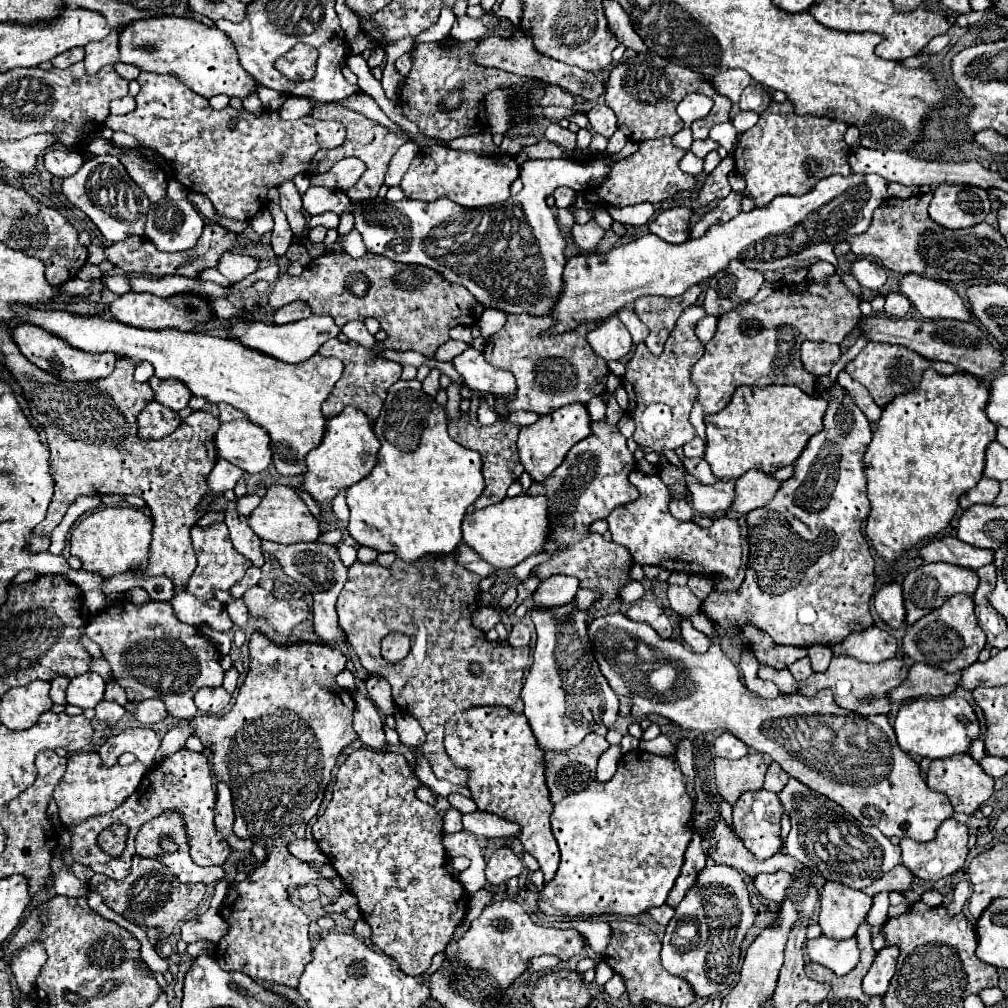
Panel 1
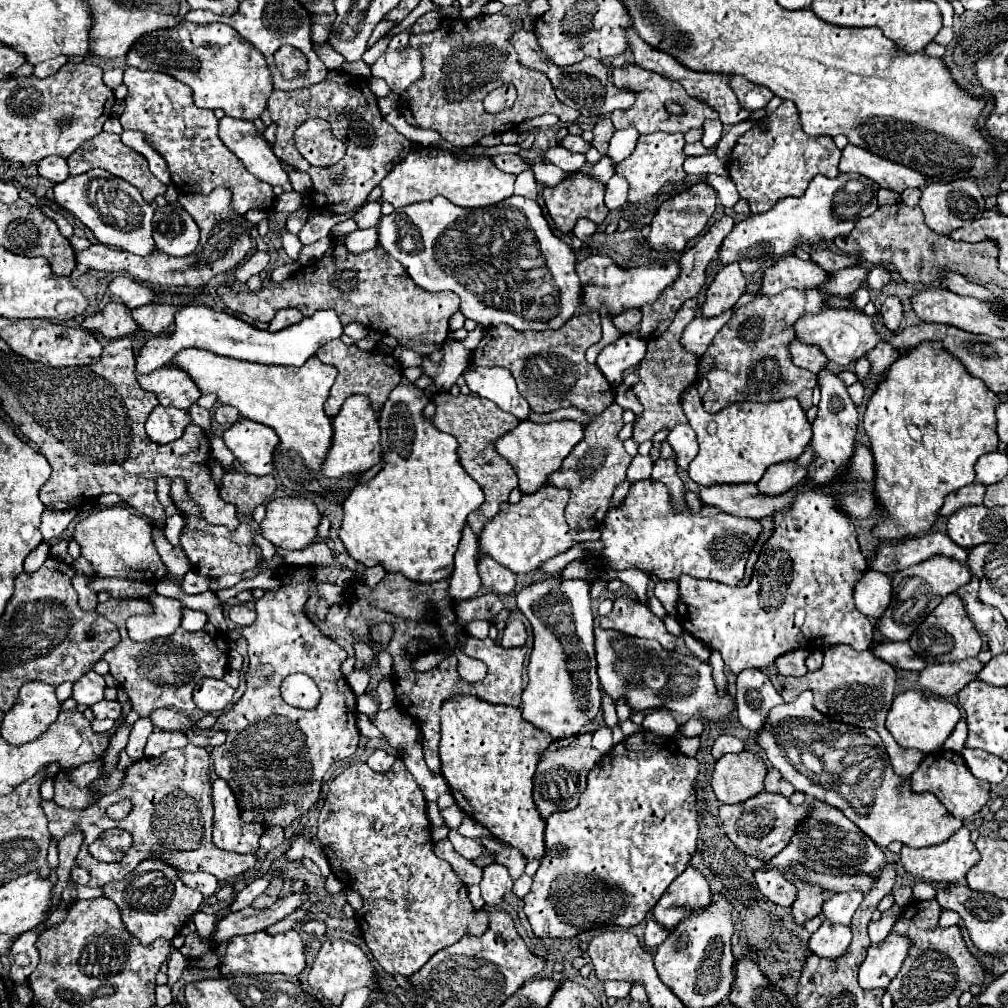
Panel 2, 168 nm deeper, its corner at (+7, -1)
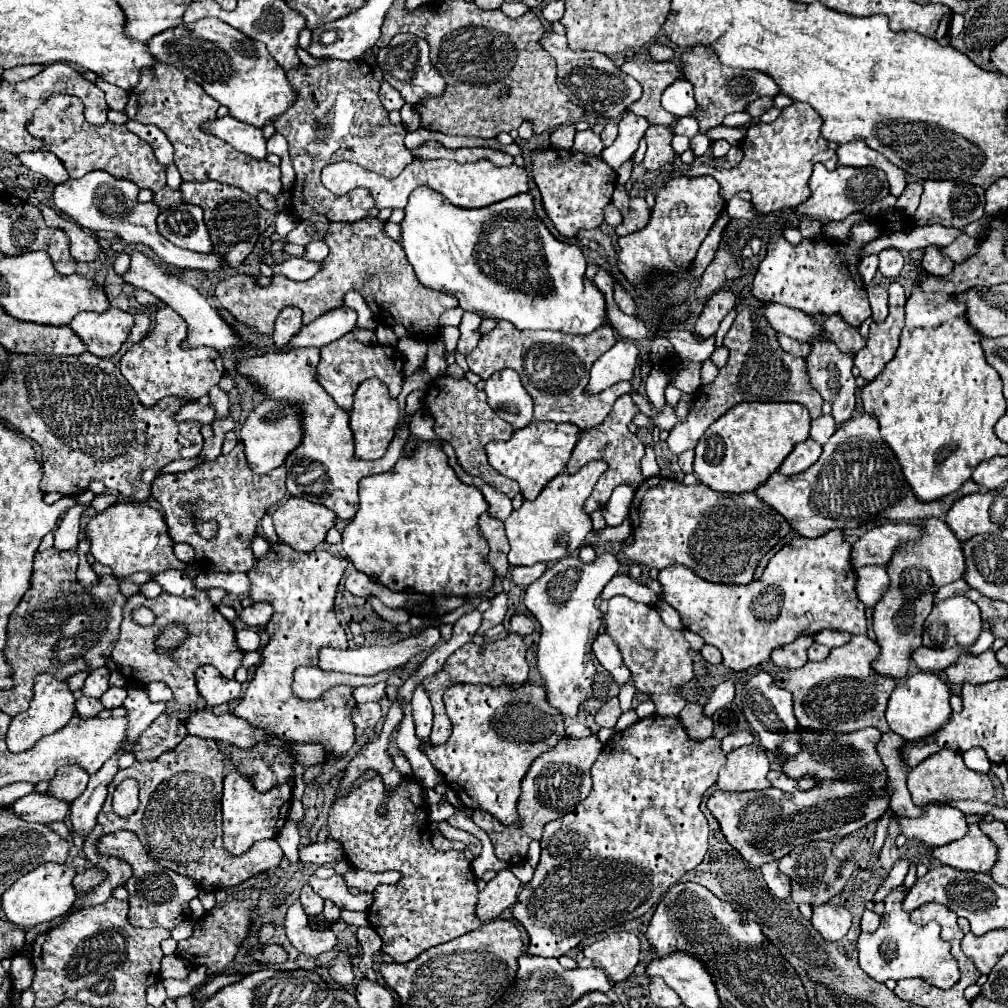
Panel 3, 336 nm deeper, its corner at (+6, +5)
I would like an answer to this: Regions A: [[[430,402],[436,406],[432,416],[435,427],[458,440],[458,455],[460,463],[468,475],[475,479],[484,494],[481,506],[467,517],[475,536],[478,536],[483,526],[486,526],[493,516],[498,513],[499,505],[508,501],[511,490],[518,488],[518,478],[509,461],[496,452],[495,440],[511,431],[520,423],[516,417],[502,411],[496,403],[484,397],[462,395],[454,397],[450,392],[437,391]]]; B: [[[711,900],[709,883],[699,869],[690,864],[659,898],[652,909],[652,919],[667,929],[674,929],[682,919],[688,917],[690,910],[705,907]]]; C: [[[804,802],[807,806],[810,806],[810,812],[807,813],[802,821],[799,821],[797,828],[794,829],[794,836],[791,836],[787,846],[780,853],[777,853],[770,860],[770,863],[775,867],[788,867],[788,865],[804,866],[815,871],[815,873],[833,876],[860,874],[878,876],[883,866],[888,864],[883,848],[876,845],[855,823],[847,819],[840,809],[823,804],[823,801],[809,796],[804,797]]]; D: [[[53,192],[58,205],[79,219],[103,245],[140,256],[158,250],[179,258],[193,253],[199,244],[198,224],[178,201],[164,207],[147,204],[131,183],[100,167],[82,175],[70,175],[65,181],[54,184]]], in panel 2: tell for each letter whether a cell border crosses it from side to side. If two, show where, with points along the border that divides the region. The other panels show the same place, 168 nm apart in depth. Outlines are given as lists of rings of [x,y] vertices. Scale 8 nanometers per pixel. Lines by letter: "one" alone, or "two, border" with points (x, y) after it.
A: one
B: one
C: one
D: two, border (157, 207), (151, 220), (151, 235), (156, 249)

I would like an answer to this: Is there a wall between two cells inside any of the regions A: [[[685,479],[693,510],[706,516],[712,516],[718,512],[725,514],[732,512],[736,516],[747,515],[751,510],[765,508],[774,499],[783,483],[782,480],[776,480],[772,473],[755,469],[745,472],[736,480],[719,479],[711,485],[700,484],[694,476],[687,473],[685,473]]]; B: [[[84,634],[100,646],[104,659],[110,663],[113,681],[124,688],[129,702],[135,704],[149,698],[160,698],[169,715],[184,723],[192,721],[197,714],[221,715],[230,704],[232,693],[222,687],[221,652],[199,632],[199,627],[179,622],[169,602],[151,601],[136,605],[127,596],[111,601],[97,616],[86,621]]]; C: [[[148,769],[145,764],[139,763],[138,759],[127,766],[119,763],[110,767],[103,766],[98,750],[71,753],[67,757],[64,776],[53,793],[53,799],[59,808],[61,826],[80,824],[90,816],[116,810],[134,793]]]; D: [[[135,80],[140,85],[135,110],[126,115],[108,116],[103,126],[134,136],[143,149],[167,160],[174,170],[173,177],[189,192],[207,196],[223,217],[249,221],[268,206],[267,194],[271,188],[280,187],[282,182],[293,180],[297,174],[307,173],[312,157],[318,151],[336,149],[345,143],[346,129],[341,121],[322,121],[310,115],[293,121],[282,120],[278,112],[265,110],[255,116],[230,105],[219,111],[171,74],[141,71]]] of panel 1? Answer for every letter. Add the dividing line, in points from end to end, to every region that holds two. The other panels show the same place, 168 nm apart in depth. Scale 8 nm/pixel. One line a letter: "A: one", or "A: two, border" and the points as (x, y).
A: two, border (735, 480), (734, 497), (730, 505), (731, 511)
B: two, border (221, 686), (204, 686), (193, 696), (199, 713)
C: one
D: one

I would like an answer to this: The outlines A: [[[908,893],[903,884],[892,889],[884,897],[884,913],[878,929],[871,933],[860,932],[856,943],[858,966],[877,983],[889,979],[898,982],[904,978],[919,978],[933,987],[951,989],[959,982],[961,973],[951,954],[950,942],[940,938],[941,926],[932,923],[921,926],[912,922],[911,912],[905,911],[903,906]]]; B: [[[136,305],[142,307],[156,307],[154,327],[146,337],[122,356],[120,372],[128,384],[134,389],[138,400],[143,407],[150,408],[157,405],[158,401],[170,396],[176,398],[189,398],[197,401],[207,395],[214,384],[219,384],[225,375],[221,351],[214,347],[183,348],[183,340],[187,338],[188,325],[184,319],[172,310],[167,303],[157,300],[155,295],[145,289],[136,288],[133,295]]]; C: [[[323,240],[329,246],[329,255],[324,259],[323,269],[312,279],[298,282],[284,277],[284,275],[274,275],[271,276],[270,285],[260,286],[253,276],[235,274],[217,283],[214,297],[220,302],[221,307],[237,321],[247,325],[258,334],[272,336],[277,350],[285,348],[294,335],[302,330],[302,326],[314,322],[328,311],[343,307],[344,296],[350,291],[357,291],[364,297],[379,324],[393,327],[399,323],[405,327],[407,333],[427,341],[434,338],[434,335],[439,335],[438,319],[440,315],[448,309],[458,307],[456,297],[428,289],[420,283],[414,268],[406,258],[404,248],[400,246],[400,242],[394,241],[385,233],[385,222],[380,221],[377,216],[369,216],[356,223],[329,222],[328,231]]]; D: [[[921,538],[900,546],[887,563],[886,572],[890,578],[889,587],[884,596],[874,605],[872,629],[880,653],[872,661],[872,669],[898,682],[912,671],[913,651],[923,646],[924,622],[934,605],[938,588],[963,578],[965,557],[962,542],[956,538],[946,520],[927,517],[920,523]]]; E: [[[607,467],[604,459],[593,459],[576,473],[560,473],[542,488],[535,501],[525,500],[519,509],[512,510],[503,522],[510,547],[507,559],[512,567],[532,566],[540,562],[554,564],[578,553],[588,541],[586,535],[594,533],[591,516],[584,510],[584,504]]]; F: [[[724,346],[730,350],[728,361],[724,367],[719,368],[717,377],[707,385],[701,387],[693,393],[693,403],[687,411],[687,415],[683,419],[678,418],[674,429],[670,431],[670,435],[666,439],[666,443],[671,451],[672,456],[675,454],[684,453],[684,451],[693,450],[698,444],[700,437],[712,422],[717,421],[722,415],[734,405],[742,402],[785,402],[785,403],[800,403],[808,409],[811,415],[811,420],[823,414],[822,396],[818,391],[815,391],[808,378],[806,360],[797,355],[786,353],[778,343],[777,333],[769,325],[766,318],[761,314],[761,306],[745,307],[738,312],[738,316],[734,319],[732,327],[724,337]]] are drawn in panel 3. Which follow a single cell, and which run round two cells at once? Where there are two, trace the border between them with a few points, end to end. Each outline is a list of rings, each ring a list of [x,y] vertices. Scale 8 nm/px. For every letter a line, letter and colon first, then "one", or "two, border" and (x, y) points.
A: one
B: one
C: two, border (302, 325), (299, 309), (296, 306), (286, 306), (275, 318), (272, 335)
D: one
E: one
F: one

